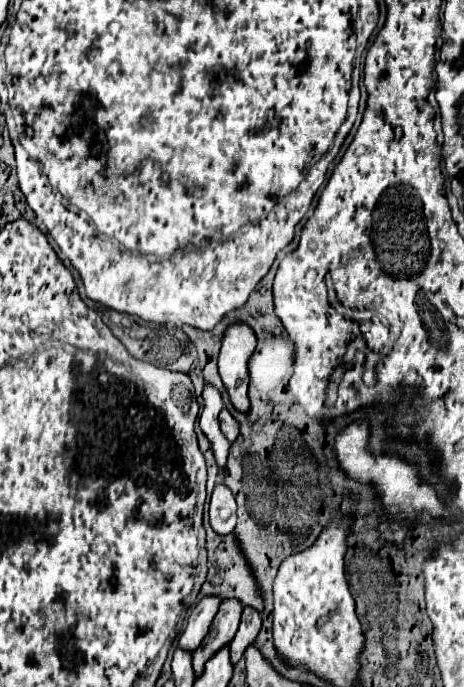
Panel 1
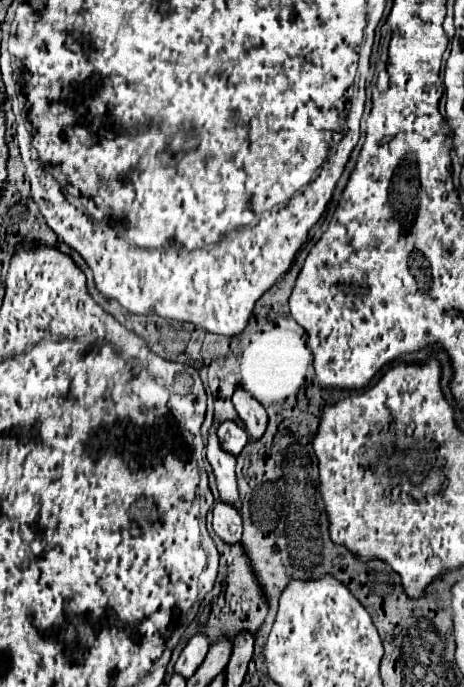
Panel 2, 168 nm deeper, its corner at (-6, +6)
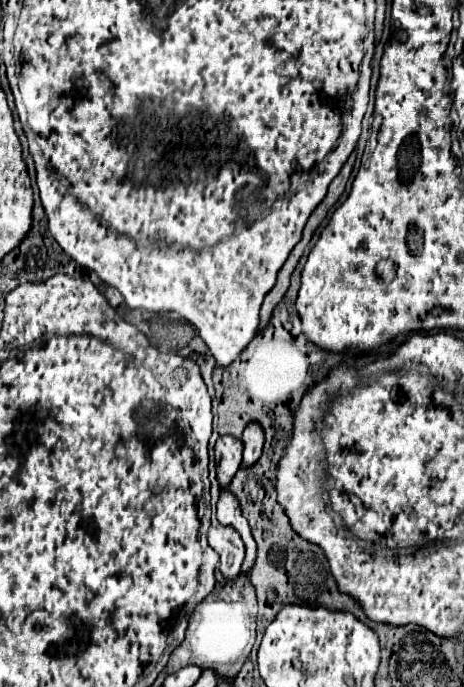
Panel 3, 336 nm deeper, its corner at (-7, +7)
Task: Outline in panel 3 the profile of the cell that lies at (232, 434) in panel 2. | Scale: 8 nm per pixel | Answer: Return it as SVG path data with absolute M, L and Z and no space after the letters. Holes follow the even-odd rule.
M223 435L215 443L215 459L217 459L217 479L219 485L229 485L243 459L243 441L233 435Z

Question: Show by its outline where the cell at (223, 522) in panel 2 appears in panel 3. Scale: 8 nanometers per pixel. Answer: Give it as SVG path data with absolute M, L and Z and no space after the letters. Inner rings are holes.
M219 525L209 529L209 545L219 553L221 563L219 569L227 579L239 575L243 559L245 559L245 545L239 533L231 525Z

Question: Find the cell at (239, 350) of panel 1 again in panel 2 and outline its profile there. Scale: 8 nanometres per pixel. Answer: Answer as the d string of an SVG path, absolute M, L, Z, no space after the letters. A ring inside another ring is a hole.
M238 388L234 392L232 402L236 406L236 412L238 412L250 440L256 442L258 438L262 438L262 434L266 430L266 424L268 424L268 416L266 416L266 410L262 408L262 404L258 400L250 398L250 394L242 388Z

